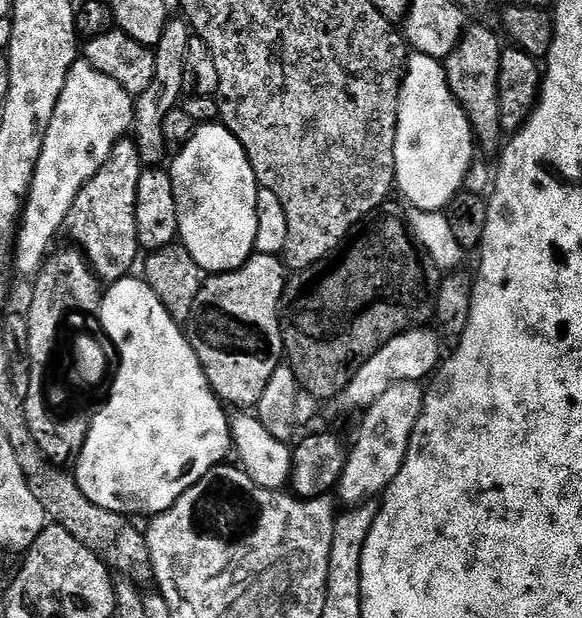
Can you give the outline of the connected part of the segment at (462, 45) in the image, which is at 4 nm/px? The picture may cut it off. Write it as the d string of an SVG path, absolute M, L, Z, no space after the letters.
M497 32L490 36L490 49L482 49L482 45L474 45L474 41L461 41L454 46L449 57L445 58L444 68L450 90L462 104L470 117L477 140L486 145L494 145L498 141L498 132L503 132L503 125L498 115L498 72L503 46Z

